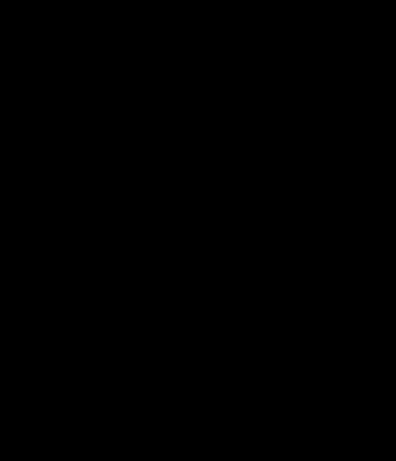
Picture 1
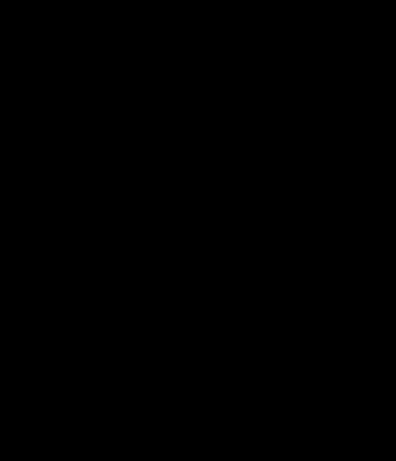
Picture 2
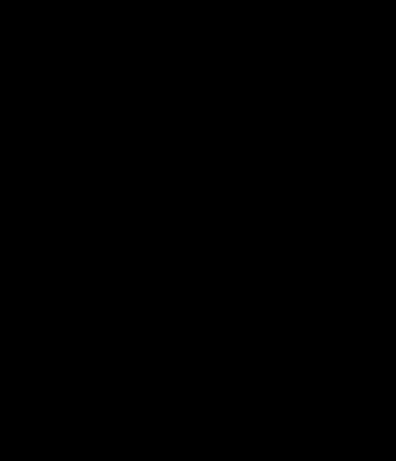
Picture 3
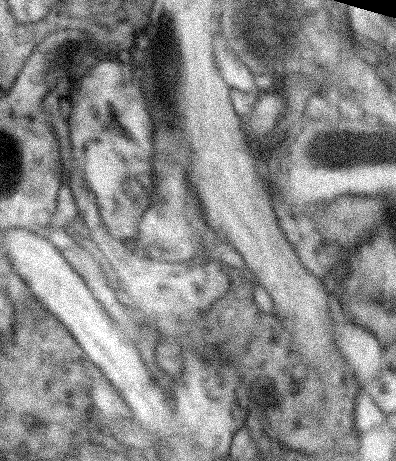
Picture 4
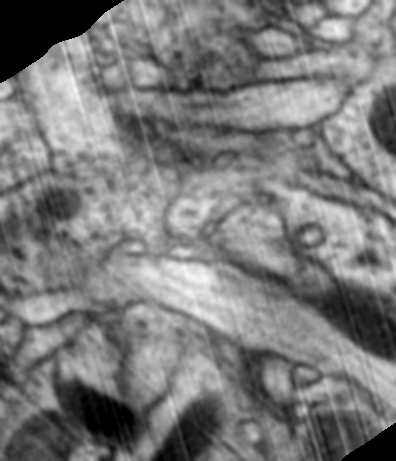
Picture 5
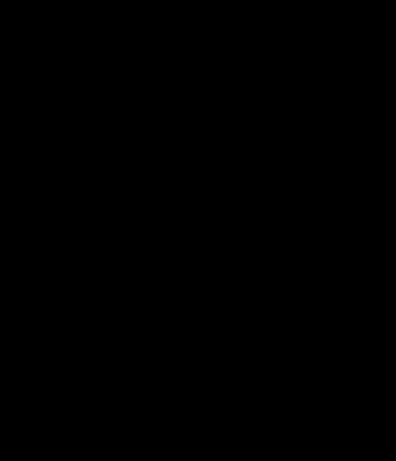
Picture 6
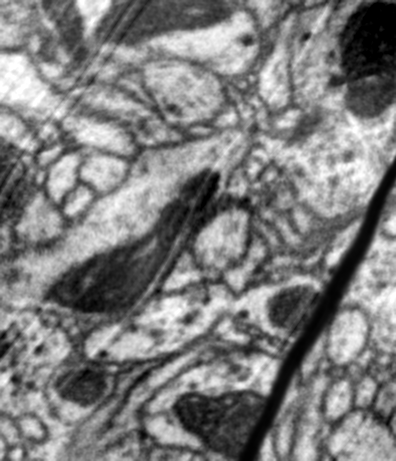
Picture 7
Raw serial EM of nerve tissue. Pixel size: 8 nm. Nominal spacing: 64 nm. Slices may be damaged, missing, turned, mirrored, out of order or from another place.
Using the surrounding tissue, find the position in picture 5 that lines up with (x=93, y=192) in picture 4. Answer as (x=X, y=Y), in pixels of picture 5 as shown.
(x=329, y=198)

